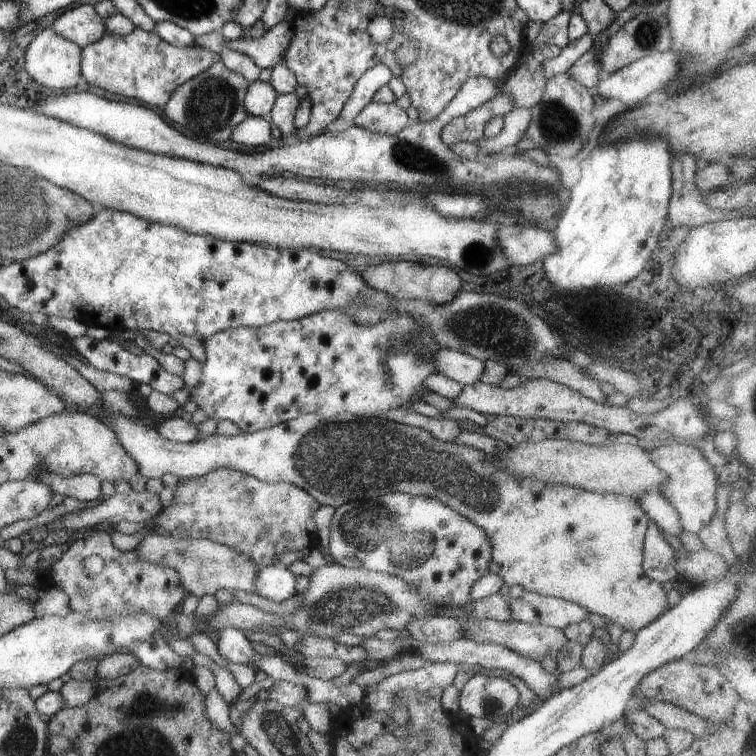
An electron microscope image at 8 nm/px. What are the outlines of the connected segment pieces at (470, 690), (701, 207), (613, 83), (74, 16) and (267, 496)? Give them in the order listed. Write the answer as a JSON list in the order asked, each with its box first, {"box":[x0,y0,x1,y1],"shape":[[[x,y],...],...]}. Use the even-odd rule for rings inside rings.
[{"box":[459,674,518,722],"shape":[[[474,674],[459,691],[459,710],[468,718],[496,722],[517,704],[518,690],[507,679]]]},{"box":[666,154,734,228],"shape":[[[677,154],[670,160],[671,196],[666,222],[673,226],[695,228],[702,224],[734,218],[734,213],[707,206],[693,183],[696,158],[691,154]]]},{"box":[592,49,679,109],"shape":[[[668,49],[661,53],[645,55],[612,72],[605,80],[599,81],[592,92],[596,93],[597,98],[615,98],[615,100],[620,100],[621,104],[625,105],[626,109],[629,109],[631,106],[640,103],[650,92],[654,90],[662,91],[667,82],[673,81],[673,78],[677,76],[677,64],[679,64],[677,52],[669,52]]]},{"box":[49,4,106,48],"shape":[[[81,4],[65,10],[49,26],[61,38],[77,44],[79,48],[97,42],[106,32],[101,18],[91,4]]]},{"box":[141,467,320,568],"shape":[[[217,467],[197,478],[179,478],[172,491],[171,504],[153,516],[149,530],[141,530],[141,536],[149,531],[165,538],[207,539],[247,554],[258,568],[277,565],[280,552],[318,544],[313,512],[320,504],[293,484],[266,483],[233,468]]]}]

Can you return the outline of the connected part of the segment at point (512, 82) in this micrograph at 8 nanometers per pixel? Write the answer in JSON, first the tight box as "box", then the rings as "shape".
{"box":[498,56,547,109],"shape":[[[531,56],[501,84],[498,92],[511,98],[515,109],[528,109],[539,102],[547,81],[541,60]]]}

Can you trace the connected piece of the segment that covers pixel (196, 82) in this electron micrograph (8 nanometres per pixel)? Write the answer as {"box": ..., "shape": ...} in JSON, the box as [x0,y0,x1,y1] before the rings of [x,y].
{"box":[161,61,250,142],"shape":[[[221,61],[206,68],[175,87],[167,102],[161,107],[165,118],[179,124],[197,136],[209,142],[223,142],[230,138],[231,130],[248,114],[243,108],[243,100],[250,82],[241,74],[227,70]]]}

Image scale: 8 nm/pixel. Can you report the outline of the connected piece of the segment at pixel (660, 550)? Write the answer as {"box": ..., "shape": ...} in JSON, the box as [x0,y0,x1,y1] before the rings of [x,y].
{"box":[641,520,677,584],"shape":[[[648,520],[644,534],[641,566],[645,576],[659,584],[667,580],[673,581],[674,576],[677,575],[677,570],[673,568],[675,551],[665,540],[663,533],[653,520]]]}

